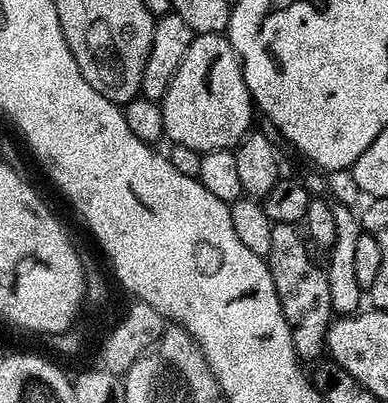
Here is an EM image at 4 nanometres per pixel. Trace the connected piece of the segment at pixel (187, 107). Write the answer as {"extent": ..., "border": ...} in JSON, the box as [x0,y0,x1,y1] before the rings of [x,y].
{"extent":[161,34,257,154],"border":[[[223,34],[196,35],[189,50],[185,50],[185,58],[181,58],[181,66],[177,74],[173,74],[173,82],[169,82],[169,90],[165,90],[161,103],[164,137],[171,144],[189,146],[189,150],[197,150],[201,154],[226,148],[234,149],[244,136],[252,131],[251,115],[256,115],[257,112],[245,86],[239,55],[233,50],[231,41]]]}

